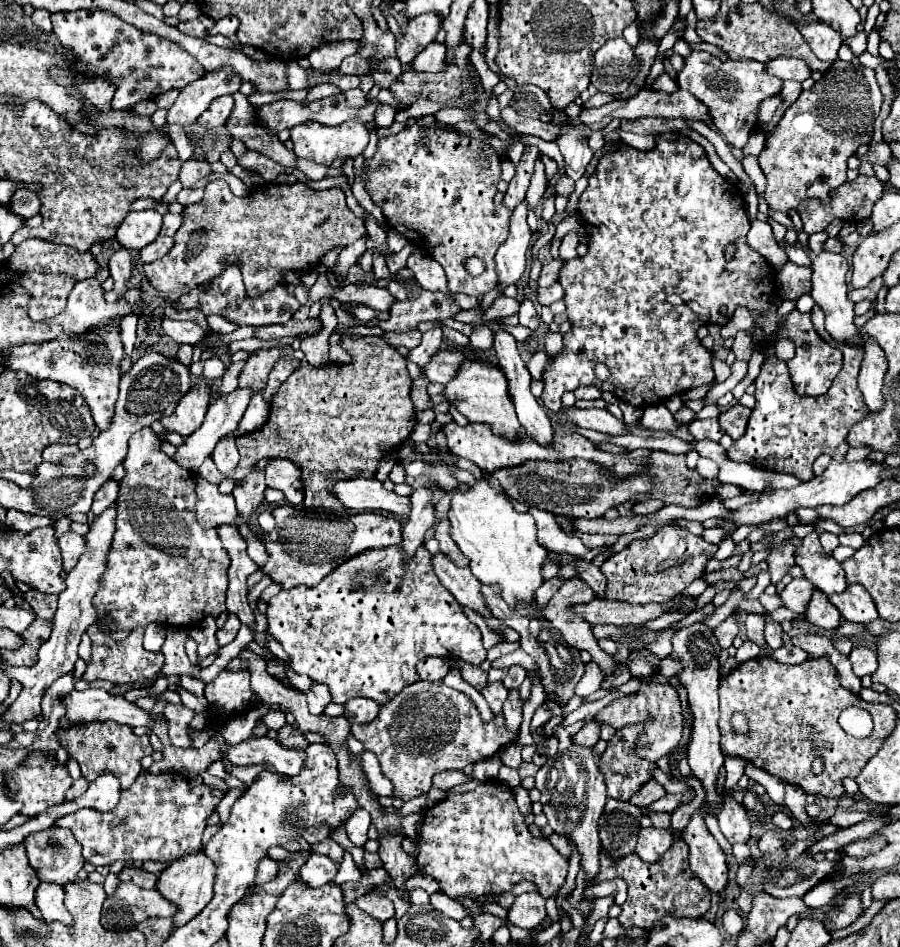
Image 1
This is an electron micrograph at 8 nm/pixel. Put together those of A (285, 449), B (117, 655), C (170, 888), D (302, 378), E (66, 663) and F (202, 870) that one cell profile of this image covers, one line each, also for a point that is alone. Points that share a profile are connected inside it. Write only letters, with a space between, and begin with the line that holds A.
A D
B
C F
E

